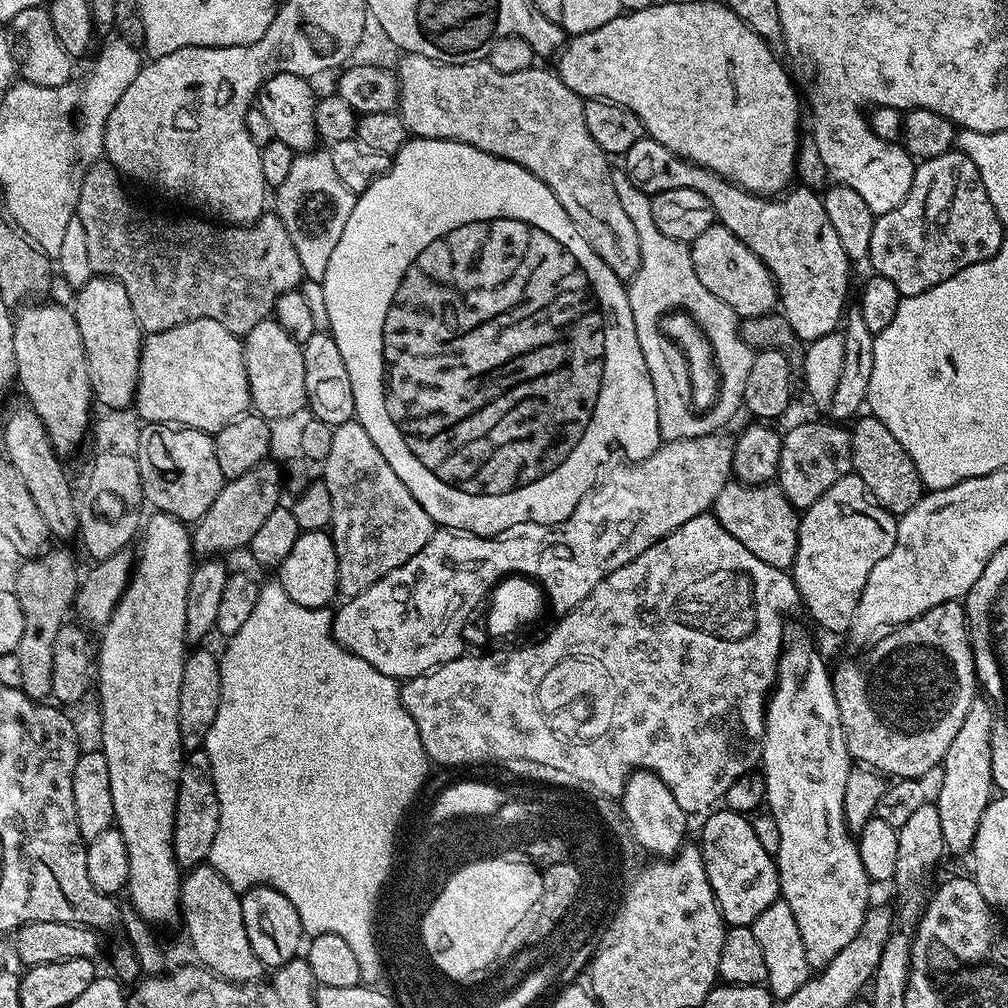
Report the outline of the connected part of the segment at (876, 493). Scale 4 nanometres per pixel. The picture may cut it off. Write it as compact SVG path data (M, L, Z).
M871 414L861 415L851 425L850 431L852 433L852 472L854 475L862 478L862 482L866 482L868 493L887 512L893 514L909 512L925 495L926 489L920 481L920 475L910 454L902 450L902 442L898 442L898 438L894 438L894 434L886 430L884 423Z

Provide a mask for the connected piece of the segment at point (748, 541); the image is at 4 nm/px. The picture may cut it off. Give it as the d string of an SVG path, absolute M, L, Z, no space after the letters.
M729 482L722 490L722 494L718 494L710 512L718 518L718 522L722 522L722 527L733 538L738 538L738 542L742 542L742 546L746 546L746 550L754 554L754 558L762 558L762 562L775 568L791 569L798 550L800 516L790 498L786 498L779 483Z

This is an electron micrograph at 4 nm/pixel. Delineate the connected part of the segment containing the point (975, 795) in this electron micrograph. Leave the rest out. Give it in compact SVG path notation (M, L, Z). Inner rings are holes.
M977 694L966 710L966 719L950 750L946 750L940 776L940 789L934 792L934 803L938 818L942 821L942 838L945 849L956 856L967 857L972 850L972 843L978 834L978 824L982 814L994 799L992 783L992 714L993 707L983 695Z

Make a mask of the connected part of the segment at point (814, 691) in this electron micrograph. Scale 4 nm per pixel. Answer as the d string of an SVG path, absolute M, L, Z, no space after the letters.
M796 640L787 645L780 654L780 671L776 673L776 682L771 696L768 698L768 706L764 714L764 745L760 748L759 767L764 768L762 779L764 781L764 795L766 797L766 808L772 814L774 822L778 824L779 849L774 859L776 868L780 871L780 894L782 899L790 906L794 919L798 922L798 930L802 934L802 946L806 946L806 958L808 959L809 969L819 970L825 968L838 954L838 950L843 950L849 942L862 930L862 922L866 918L870 907L868 895L871 894L873 885L866 874L866 866L862 866L862 858L857 841L853 833L848 831L844 821L844 811L842 810L842 794L846 794L846 778L850 767L850 757L846 738L842 730L842 718L838 714L838 702L832 693L832 677L829 665L824 665L824 660L807 644L804 640Z

